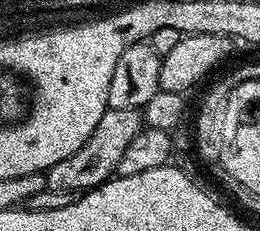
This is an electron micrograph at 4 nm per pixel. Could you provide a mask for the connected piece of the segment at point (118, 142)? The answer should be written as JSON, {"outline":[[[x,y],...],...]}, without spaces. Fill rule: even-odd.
{"outline":[[[129,108],[106,110],[101,120],[97,120],[97,128],[93,128],[93,136],[89,136],[89,140],[85,140],[85,144],[81,144],[81,148],[77,148],[73,156],[61,160],[61,164],[46,171],[47,189],[57,192],[69,192],[70,190],[86,192],[108,181],[115,174],[117,164],[121,164],[121,155],[125,152],[125,148],[129,148],[133,136],[137,136],[140,129],[140,111]]]}

